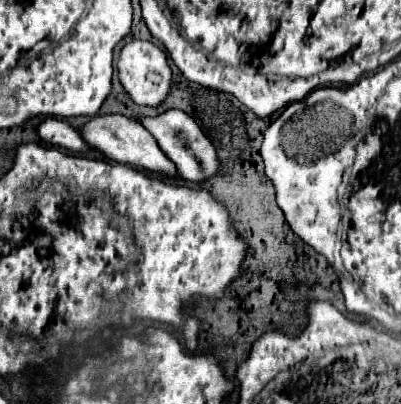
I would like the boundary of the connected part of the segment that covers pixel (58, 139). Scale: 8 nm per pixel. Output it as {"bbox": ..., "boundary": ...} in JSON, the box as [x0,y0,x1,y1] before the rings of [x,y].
{"bbox":[36,118,88,152],"boundary":[[[46,118],[36,126],[36,132],[42,140],[46,140],[52,146],[60,146],[72,152],[86,152],[88,144],[82,140],[76,128],[66,124],[64,120],[58,118]]]}

